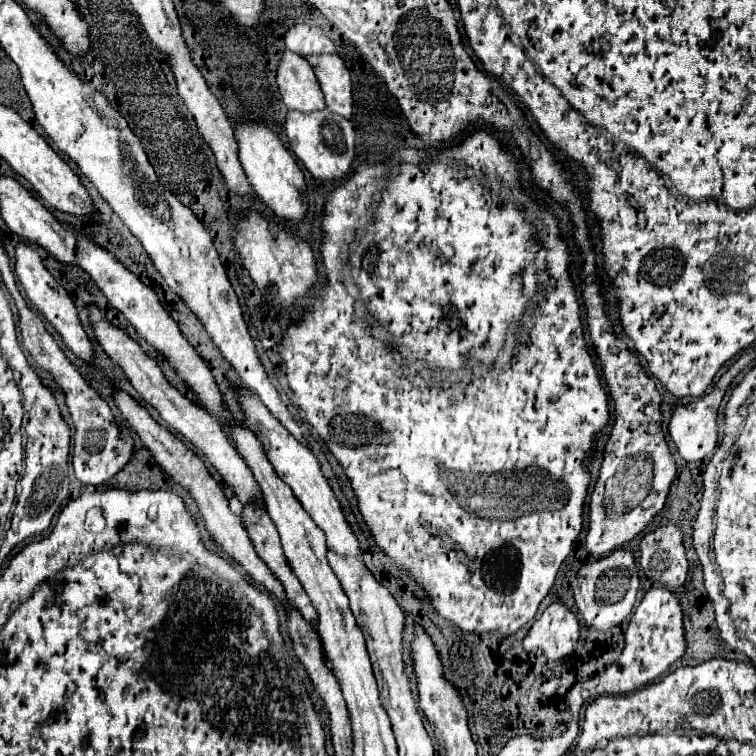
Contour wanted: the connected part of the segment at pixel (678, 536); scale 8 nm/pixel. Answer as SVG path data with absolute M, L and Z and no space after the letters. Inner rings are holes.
M668 523L644 535L640 541L640 567L646 577L664 587L682 587L688 573L682 533L676 525Z

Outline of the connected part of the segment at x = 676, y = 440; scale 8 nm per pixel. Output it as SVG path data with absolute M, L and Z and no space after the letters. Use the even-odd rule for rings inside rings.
M742 357L718 379L718 383L714 385L714 389L712 389L708 395L698 397L698 399L692 399L690 403L680 405L680 407L674 409L672 419L670 419L670 425L668 425L668 433L670 433L670 437L672 437L672 443L676 445L676 451L680 453L680 457L682 457L684 461L702 461L702 459L716 447L716 413L718 413L720 401L722 401L722 397L724 397L724 391L726 391L726 387L732 383L732 379L734 379L748 363L752 363L754 359L748 359L748 361L744 359L742 367L740 367L740 361L742 361Z

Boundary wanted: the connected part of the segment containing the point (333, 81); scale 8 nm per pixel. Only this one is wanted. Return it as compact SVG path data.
M336 53L334 55L308 55L306 61L312 65L320 81L328 109L350 121L354 117L354 99L352 99L350 73L344 61Z

